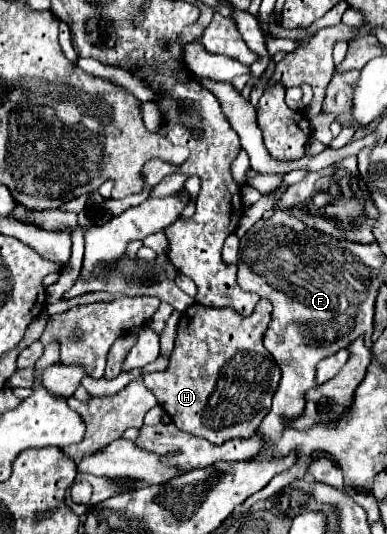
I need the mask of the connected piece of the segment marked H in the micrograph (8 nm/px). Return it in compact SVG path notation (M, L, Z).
M260 299L254 311L246 317L232 309L204 307L198 303L194 303L192 307L188 307L188 311L182 313L168 369L144 377L144 385L156 395L158 405L170 415L176 427L186 433L204 437L206 441L216 445L224 443L226 439L248 437L258 429L264 415L270 411L272 395L276 393L280 383L280 367L262 345L270 315L272 303L268 303L268 299Z

